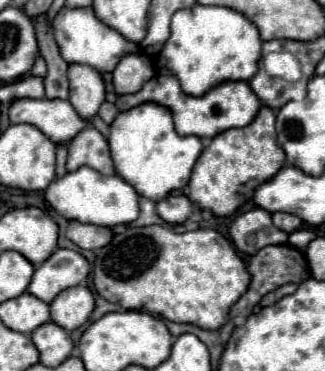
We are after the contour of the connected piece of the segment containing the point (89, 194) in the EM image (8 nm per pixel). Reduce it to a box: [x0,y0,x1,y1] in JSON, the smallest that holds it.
[45,167,139,227]

